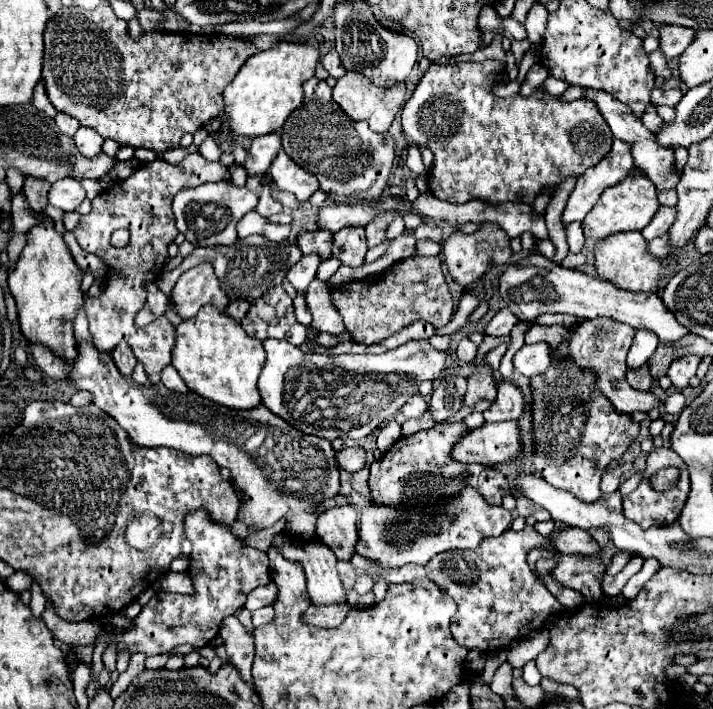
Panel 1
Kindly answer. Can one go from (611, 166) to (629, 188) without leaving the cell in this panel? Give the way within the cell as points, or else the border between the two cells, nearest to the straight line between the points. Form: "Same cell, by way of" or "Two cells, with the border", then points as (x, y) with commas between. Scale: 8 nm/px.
Two cells, with the border (582, 223), (585, 216), (593, 209), (597, 200), (603, 195), (603, 192), (607, 188), (616, 186), (628, 176)

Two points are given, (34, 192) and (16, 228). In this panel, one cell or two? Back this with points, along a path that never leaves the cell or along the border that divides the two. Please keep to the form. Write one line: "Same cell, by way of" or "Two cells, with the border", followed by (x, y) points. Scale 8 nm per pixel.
Two cells, with the border (21, 193), (25, 195), (27, 202), (30, 203), (30, 207), (36, 212), (36, 215), (39, 216)

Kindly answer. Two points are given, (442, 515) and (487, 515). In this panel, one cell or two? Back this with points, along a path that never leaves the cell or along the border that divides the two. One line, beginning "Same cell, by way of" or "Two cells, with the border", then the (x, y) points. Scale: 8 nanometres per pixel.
Same cell, by way of (465, 505)

